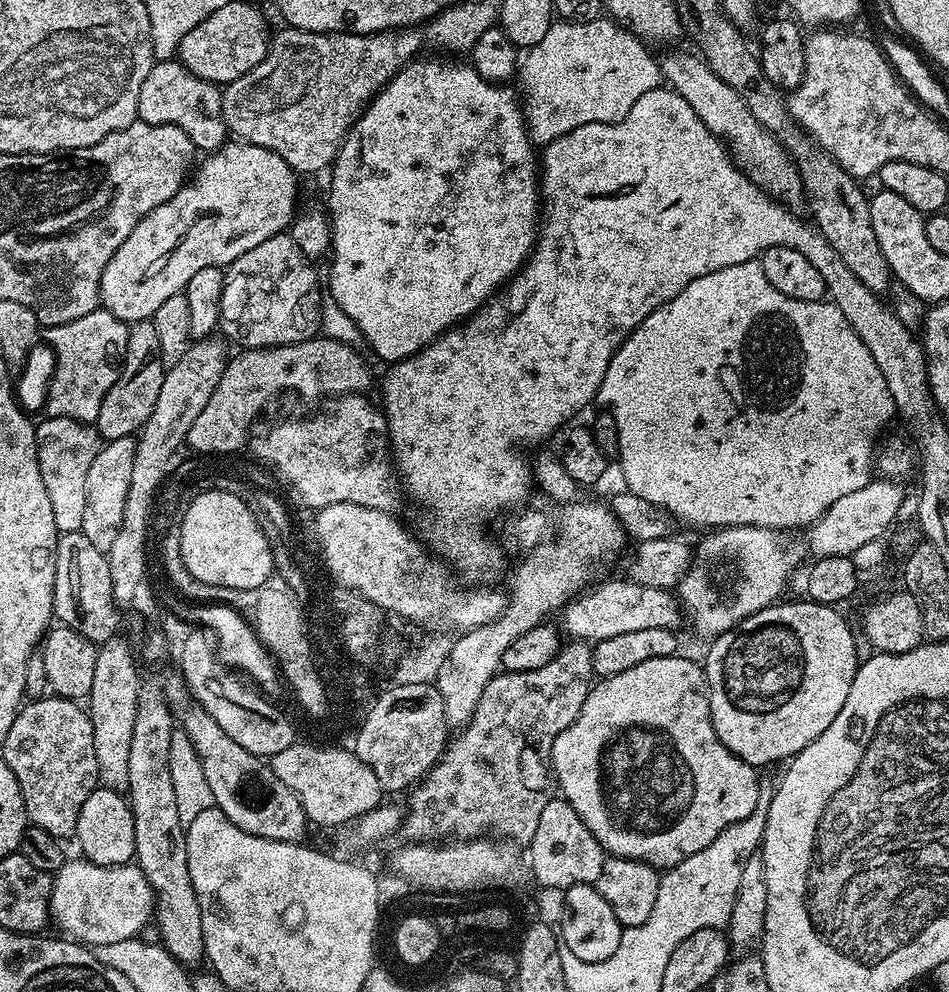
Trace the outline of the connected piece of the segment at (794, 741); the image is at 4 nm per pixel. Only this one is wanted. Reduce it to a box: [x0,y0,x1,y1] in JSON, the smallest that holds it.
[702,602,858,766]

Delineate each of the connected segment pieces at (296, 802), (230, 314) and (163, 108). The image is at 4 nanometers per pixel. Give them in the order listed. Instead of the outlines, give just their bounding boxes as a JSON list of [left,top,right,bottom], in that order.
[[163,674,310,843],[219,232,322,349],[136,59,230,154]]

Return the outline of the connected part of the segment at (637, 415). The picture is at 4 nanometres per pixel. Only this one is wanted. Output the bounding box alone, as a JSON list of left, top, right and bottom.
[598,259,896,530]

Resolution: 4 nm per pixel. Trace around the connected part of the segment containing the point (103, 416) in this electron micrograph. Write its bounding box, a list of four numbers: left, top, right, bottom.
[94,320,166,441]

